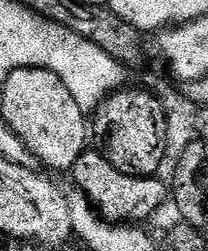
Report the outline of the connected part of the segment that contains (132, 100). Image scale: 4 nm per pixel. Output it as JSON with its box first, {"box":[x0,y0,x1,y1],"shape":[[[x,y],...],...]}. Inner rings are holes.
{"box":[92,87,166,177],"shape":[[[120,87],[98,104],[92,114],[92,141],[116,171],[133,177],[152,177],[166,157],[166,109],[161,99],[148,90],[130,88]]]}

